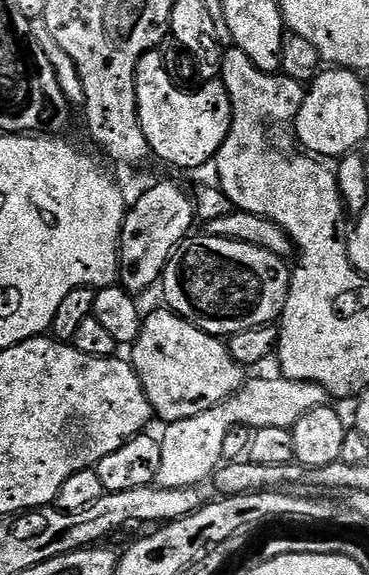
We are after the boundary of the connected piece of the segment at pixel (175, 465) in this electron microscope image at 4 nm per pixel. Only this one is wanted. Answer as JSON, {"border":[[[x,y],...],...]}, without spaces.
{"border":[[[283,376],[276,379],[247,378],[241,389],[212,409],[185,418],[184,421],[169,423],[160,437],[160,468],[155,486],[162,488],[186,488],[207,482],[223,462],[224,440],[236,427],[250,430],[279,426],[292,429],[305,411],[309,411],[312,401],[323,398],[322,388],[312,382],[296,382]]]}

